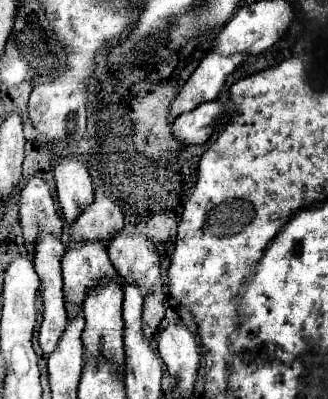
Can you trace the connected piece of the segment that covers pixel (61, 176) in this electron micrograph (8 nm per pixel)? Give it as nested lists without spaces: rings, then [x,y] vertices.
[[[62,156],[62,160],[54,168],[54,176],[58,202],[62,206],[66,222],[72,224],[80,216],[80,210],[88,208],[94,200],[92,180],[86,166],[72,156]]]

